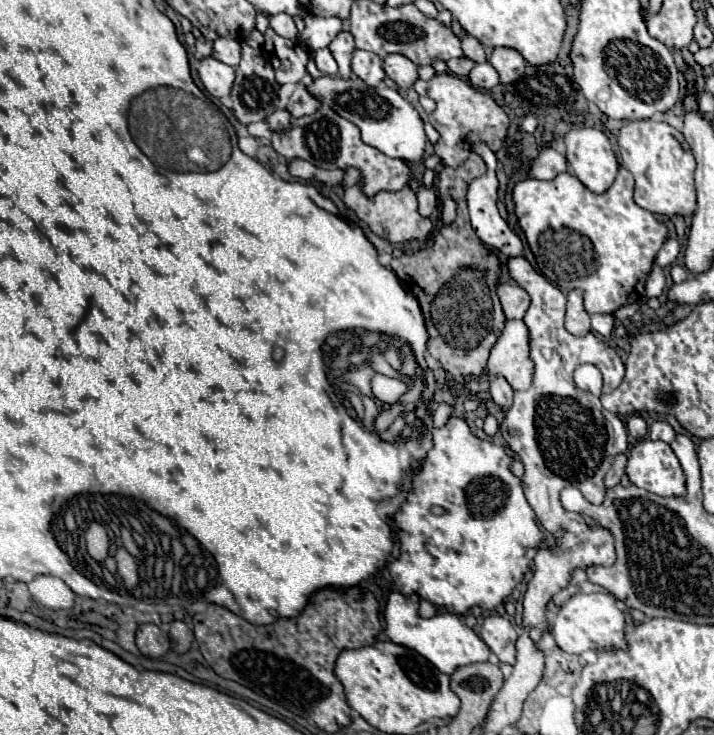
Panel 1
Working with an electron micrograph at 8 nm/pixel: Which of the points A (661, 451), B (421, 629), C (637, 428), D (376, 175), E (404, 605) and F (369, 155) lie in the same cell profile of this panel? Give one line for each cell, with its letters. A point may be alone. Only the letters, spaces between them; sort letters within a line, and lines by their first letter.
A
B E
C
D F

